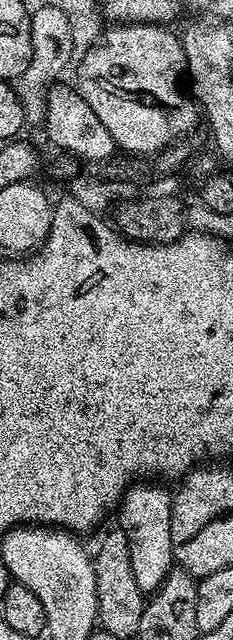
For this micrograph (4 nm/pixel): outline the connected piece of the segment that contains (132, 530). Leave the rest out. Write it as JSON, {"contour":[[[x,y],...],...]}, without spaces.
{"contour":[[[139,481],[123,492],[121,502],[118,504],[119,511],[118,530],[125,533],[129,541],[129,565],[133,565],[133,581],[144,593],[154,593],[165,581],[168,571],[173,567],[173,537],[171,536],[171,501],[172,492],[163,487],[154,487],[154,482]]]}

